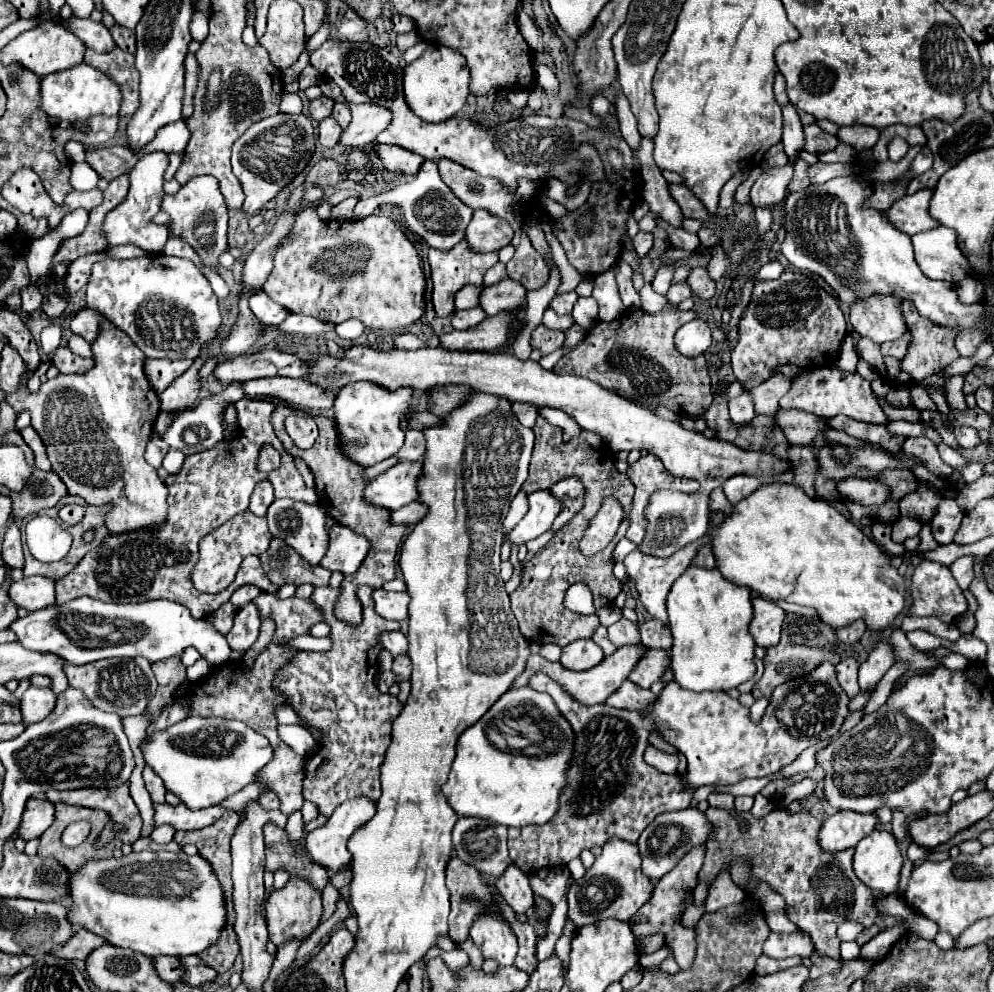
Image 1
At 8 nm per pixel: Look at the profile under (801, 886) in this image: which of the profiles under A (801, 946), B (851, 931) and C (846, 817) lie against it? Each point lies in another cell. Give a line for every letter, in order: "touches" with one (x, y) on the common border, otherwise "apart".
A: touches (809, 935)
B: touches (843, 921)
C: touches (824, 848)

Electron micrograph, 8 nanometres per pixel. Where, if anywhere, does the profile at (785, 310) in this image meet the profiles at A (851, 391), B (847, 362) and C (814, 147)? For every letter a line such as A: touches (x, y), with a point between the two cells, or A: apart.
A: touches (819, 367)
B: touches (840, 349)
C: apart

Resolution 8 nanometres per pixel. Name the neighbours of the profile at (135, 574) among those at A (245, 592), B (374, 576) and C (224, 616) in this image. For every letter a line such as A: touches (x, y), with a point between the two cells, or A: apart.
A: touches (246, 584)
B: touches (277, 436)
C: touches (218, 608)

